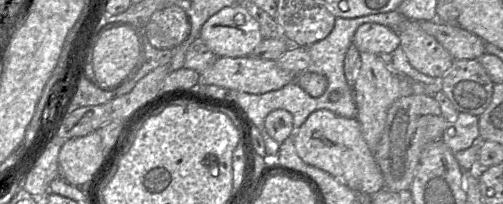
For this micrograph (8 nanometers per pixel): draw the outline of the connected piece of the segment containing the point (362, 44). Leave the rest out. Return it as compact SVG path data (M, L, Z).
M363 23L356 29L352 43L359 52L392 53L399 45L397 30L379 23Z

